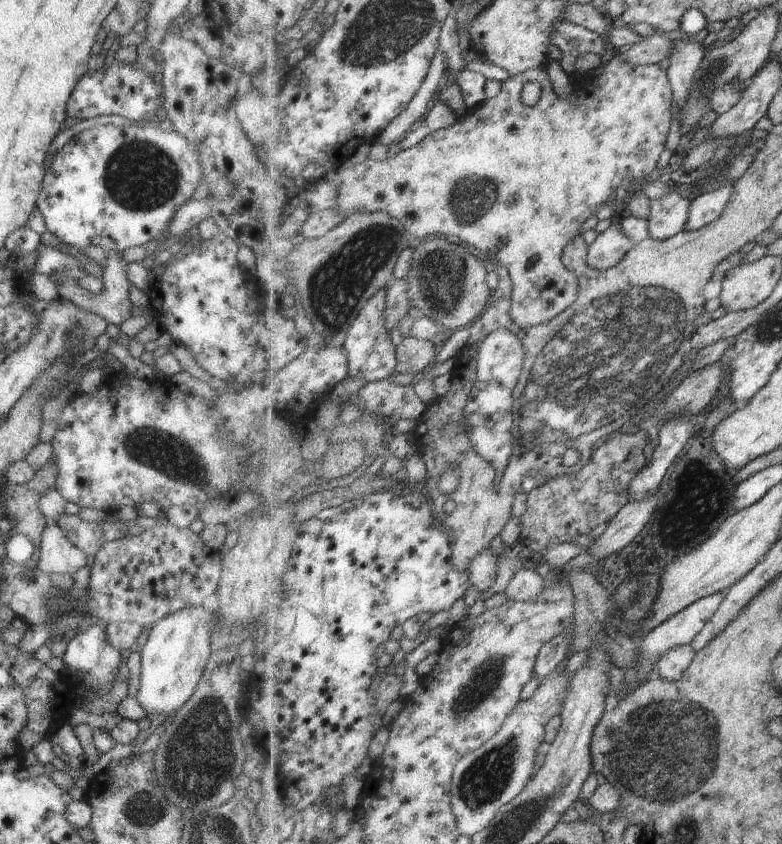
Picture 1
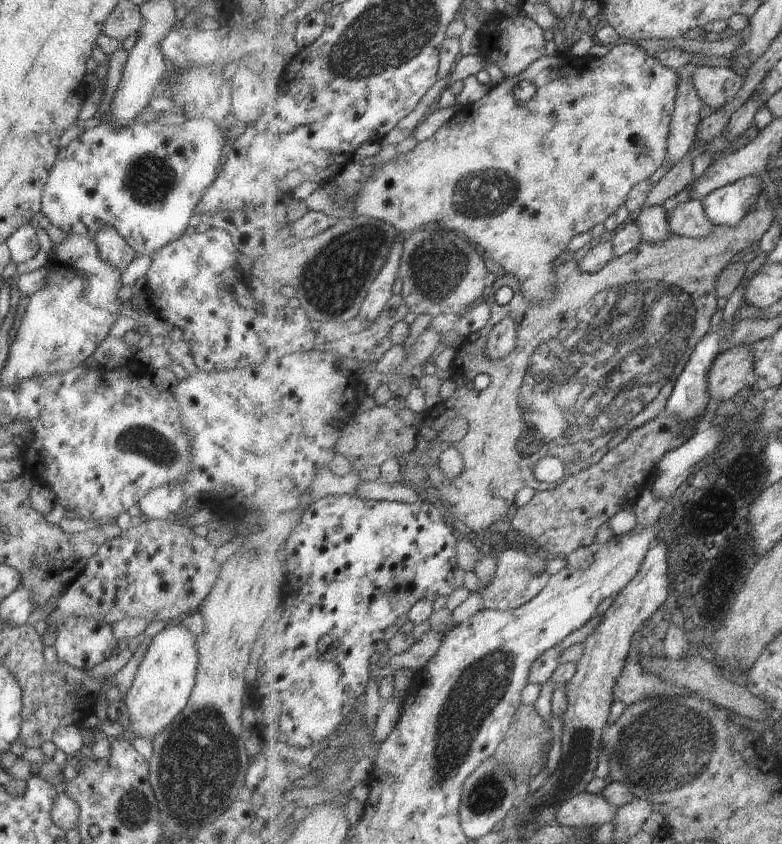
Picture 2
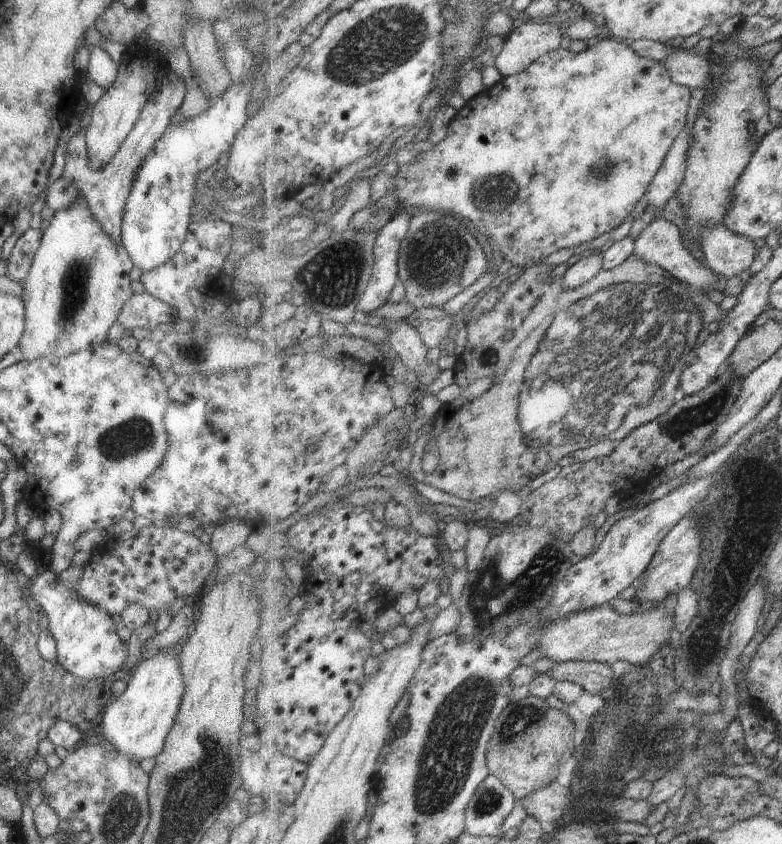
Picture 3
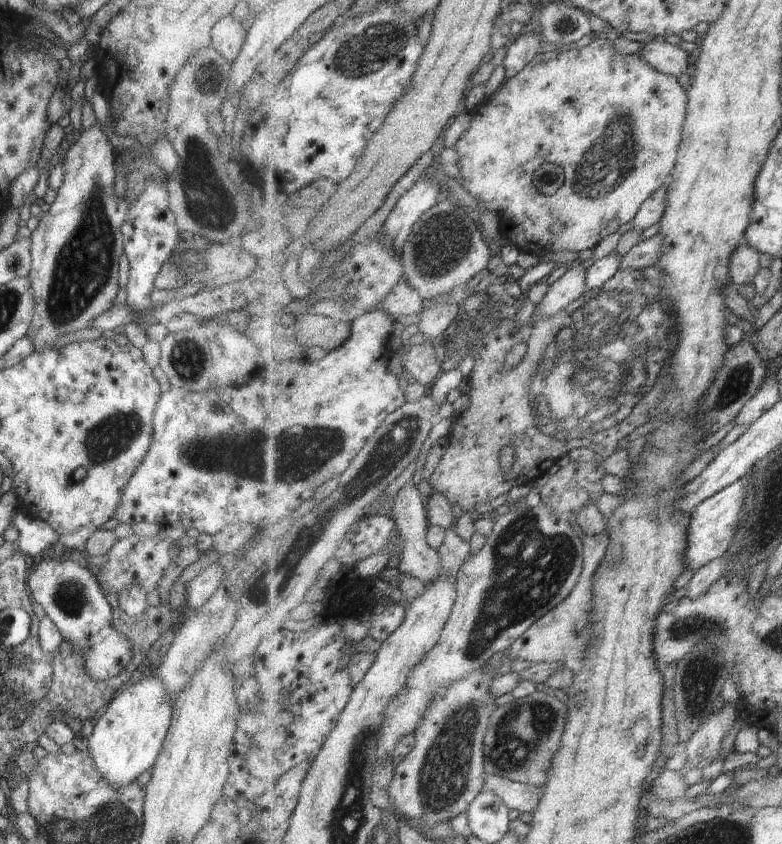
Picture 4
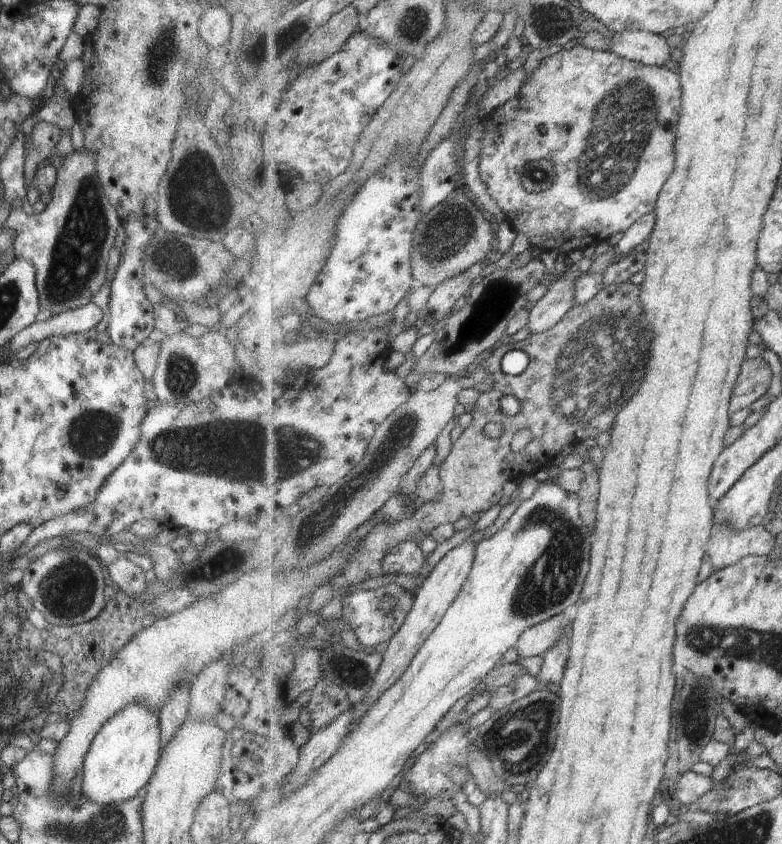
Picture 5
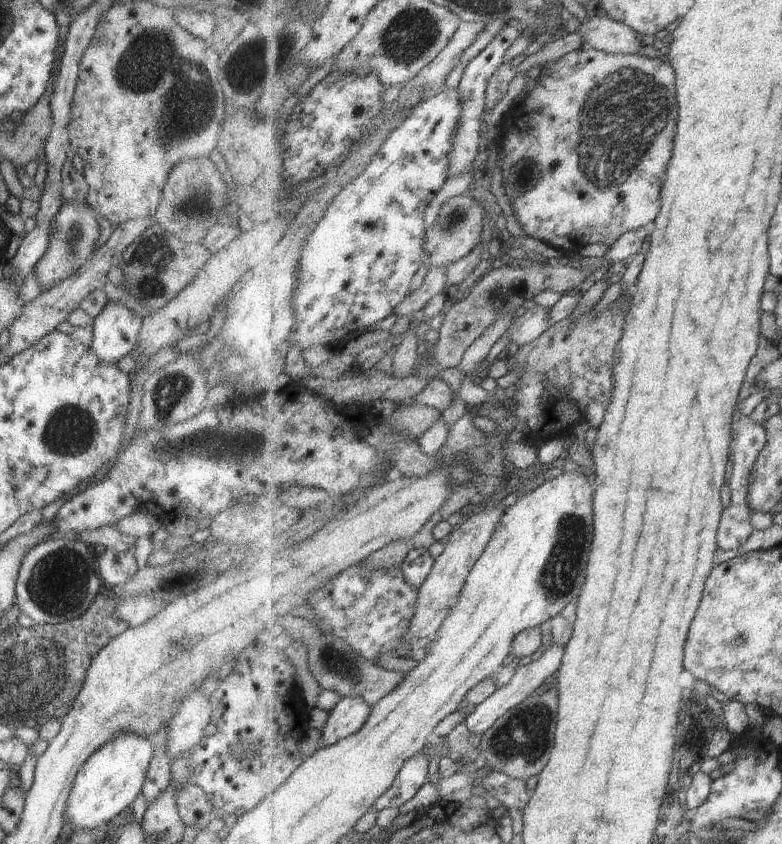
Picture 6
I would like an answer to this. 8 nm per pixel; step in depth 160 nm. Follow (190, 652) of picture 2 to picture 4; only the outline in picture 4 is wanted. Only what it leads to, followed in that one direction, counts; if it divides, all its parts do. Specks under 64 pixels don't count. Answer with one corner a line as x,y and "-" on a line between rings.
156,674
141,676
138,682
117,694
94,717
89,734
83,736
89,760
93,762
93,768
97,770
101,780
121,788
152,767
169,727
171,712
172,704
169,704
167,694
163,690
163,682

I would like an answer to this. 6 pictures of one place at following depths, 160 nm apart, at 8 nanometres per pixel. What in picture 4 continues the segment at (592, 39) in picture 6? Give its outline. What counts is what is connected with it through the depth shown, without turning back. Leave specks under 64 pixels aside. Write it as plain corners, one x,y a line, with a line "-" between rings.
661,38
647,43
641,56
645,57
654,69
674,77
687,72
689,64
691,64
689,54
685,50
682,50
679,45
667,43

